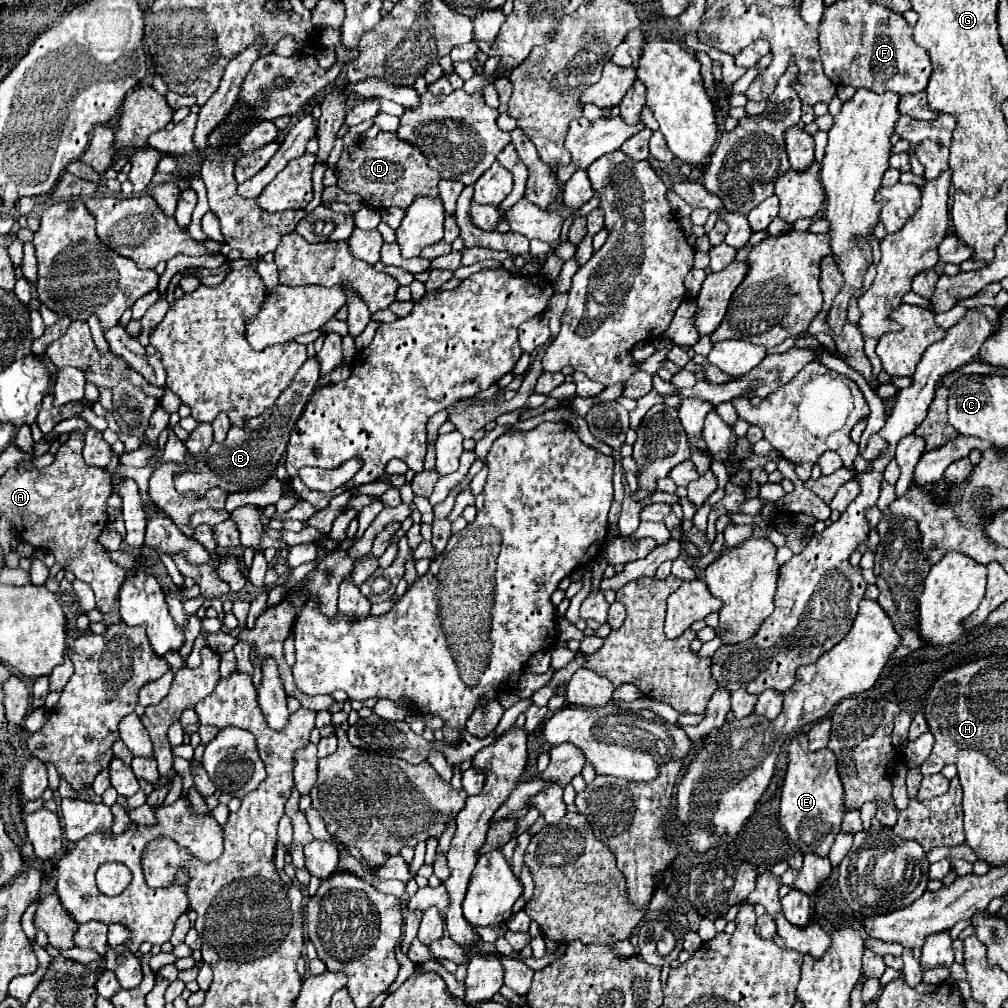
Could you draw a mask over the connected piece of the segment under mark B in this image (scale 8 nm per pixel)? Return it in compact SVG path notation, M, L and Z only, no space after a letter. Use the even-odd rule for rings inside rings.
M308 358L300 368L300 372L292 378L292 384L278 396L276 404L268 408L264 414L246 420L244 426L232 426L222 444L218 442L210 444L206 460L198 460L194 454L188 452L184 460L186 470L174 476L176 490L180 494L192 492L196 498L202 498L210 488L220 488L226 494L232 494L232 492L250 492L262 486L272 476L278 460L286 452L290 432L296 426L298 418L302 416L318 378L320 378L320 366L316 364L316 358Z

